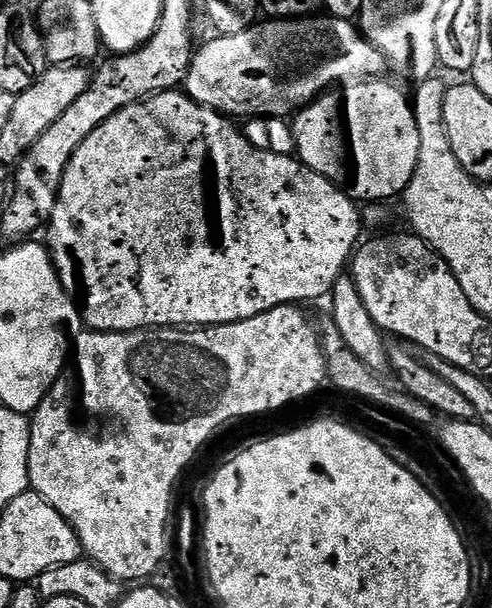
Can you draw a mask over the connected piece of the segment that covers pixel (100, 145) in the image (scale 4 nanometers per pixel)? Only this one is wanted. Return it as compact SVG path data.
M176 88L162 90L141 102L129 104L129 108L121 108L121 112L109 116L109 120L105 120L105 124L101 124L101 128L97 128L97 132L89 135L85 144L73 152L73 160L69 160L65 168L57 204L45 230L45 242L61 284L74 297L88 330L124 334L156 328L224 326L261 316L278 306L307 304L303 302L311 302L314 298L326 299L336 280L345 274L360 245L359 233L365 230L365 222L358 208L356 199L343 187L313 172L298 157L261 152L261 148L255 148L228 115L218 114L216 110L194 102L182 89Z

